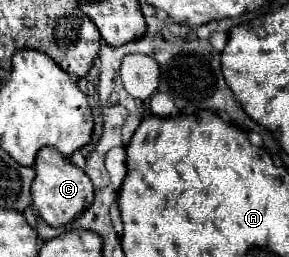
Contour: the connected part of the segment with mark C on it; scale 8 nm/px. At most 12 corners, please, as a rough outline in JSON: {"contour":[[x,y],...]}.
{"contour":[[56,150],[36,154],[32,204],[54,228],[94,198],[90,178]]}

